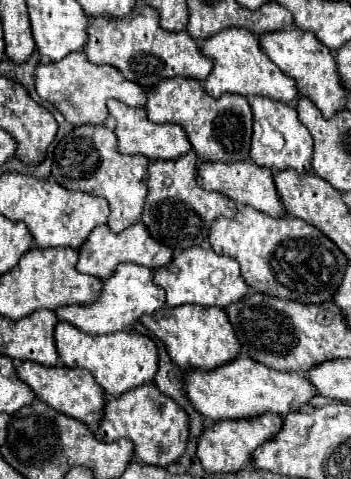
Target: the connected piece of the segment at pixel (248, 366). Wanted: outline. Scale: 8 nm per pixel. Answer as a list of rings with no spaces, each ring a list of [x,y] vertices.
[[[238,356],[236,360],[210,370],[186,370],[186,394],[208,420],[238,420],[238,418],[254,418],[266,412],[276,412],[286,416],[288,412],[298,412],[310,404],[316,396],[314,384],[306,376],[290,374],[290,372],[276,372],[252,358]]]

